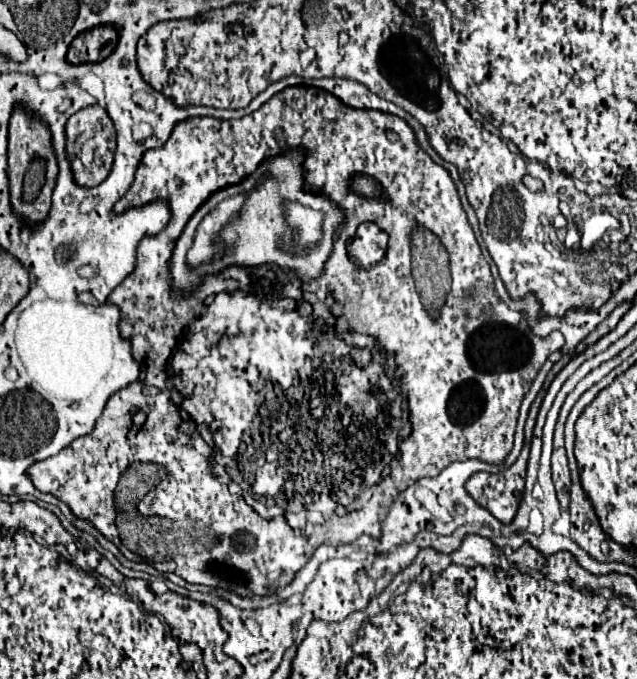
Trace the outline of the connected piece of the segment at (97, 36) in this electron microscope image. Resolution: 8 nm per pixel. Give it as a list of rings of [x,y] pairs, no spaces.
[[[111,26],[91,28],[79,34],[67,52],[69,64],[83,64],[83,62],[101,62],[105,60],[117,46],[117,30]]]

